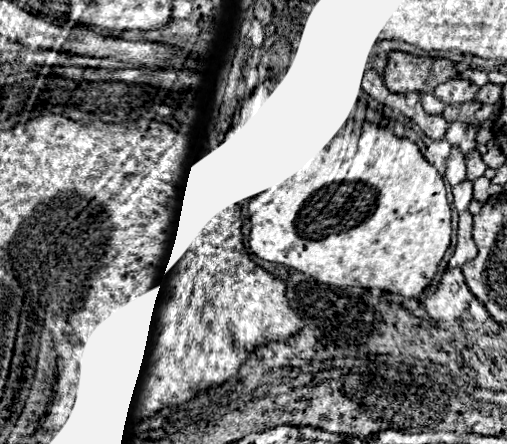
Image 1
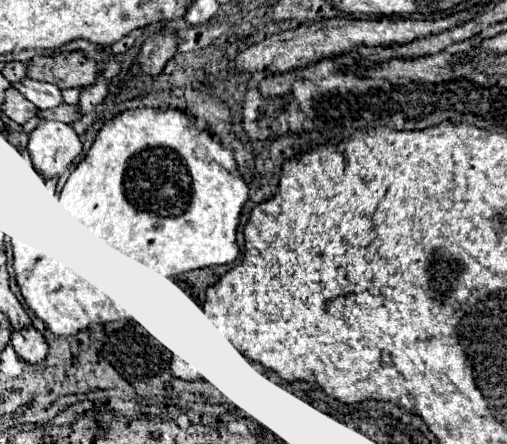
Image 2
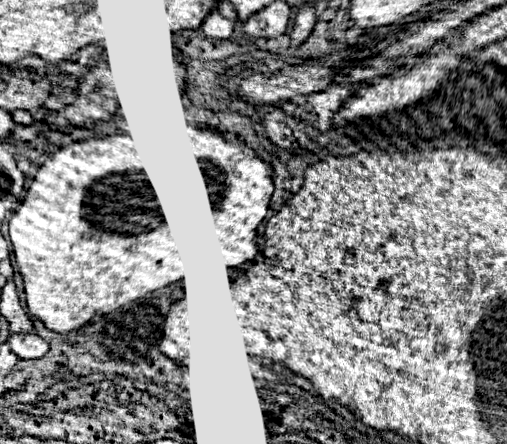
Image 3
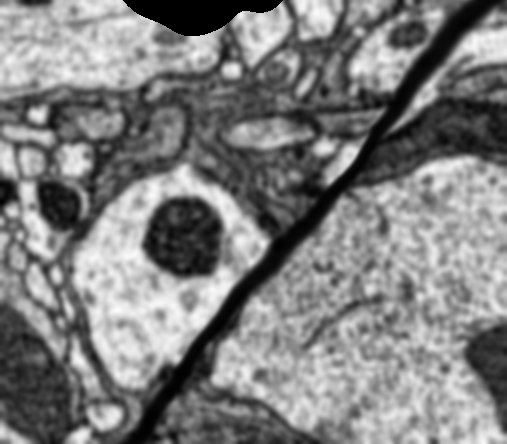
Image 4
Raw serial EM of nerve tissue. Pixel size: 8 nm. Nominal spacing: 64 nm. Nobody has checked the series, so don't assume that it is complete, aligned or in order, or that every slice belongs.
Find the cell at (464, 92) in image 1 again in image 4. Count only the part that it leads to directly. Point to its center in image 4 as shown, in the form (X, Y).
(77, 160)

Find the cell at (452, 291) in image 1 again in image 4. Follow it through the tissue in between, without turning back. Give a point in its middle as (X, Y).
(106, 418)

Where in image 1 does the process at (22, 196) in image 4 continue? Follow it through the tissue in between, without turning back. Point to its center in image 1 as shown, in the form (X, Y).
(463, 136)

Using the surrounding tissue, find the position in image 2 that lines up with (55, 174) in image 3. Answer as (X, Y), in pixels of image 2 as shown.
(108, 145)

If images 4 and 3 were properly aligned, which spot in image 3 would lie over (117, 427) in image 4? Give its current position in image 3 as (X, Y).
(41, 361)

